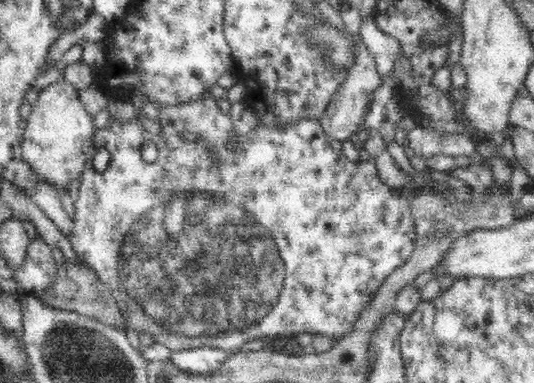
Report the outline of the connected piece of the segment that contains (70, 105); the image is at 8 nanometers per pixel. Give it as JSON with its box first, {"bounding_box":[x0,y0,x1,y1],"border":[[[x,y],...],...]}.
{"bounding_box":[21,79,93,194],"border":[[[64,79],[40,90],[32,104],[21,146],[23,159],[32,166],[40,180],[60,188],[60,191],[68,188],[73,194],[77,193],[87,155],[93,151],[93,119],[83,107],[78,90]]]}

